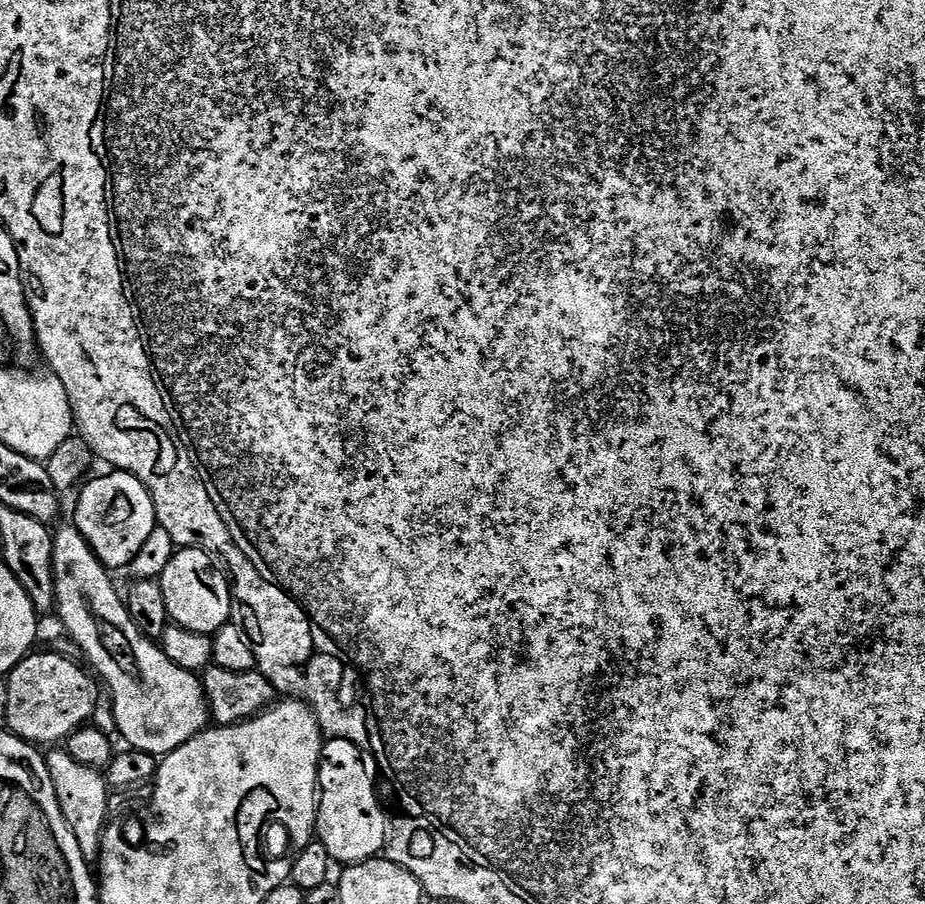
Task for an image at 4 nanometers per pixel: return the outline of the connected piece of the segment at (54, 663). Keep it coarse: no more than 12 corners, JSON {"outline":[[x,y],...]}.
{"outline":[[36,650],[6,677],[7,731],[56,746],[96,715],[97,681]]}

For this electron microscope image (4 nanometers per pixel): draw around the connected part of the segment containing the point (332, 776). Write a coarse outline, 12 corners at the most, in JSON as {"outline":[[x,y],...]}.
{"outline":[[320,749],[316,838],[342,866],[388,840],[363,749]]}

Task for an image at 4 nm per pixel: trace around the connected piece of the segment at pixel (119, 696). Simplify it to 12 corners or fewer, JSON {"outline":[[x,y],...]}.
{"outline":[[75,526],[55,611],[108,683],[118,736],[163,758],[209,727],[201,677],[130,618]]}

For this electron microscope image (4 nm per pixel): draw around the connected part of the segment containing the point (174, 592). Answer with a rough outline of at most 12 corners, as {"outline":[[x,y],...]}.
{"outline":[[212,550],[175,551],[158,578],[171,623],[214,636],[233,601],[214,600]]}

